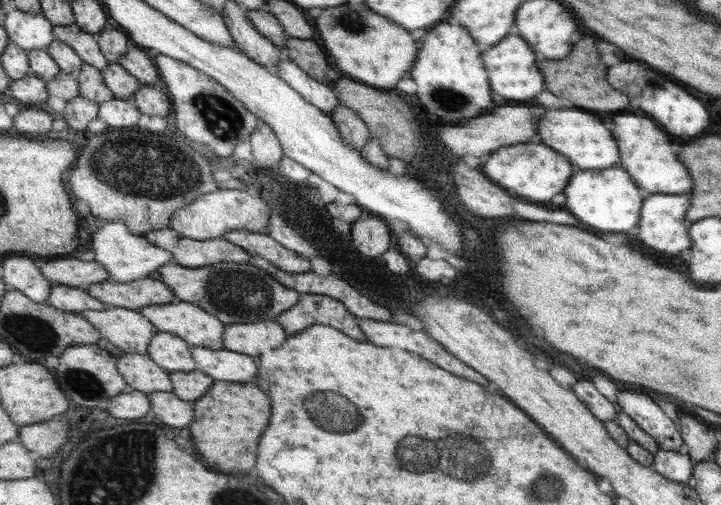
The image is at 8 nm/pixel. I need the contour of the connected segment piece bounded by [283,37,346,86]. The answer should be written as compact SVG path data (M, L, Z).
M288 37L283 50L287 51L289 60L320 83L331 86L333 82L346 76L332 64L332 59L317 40Z

